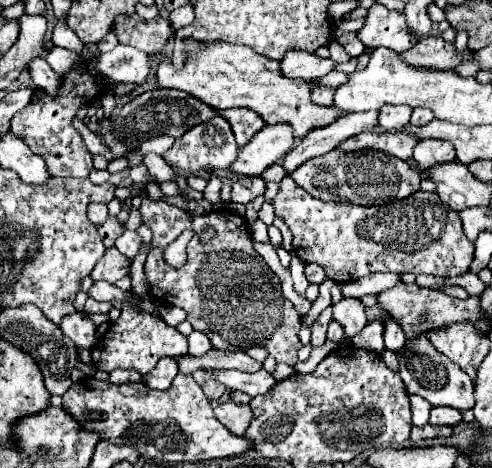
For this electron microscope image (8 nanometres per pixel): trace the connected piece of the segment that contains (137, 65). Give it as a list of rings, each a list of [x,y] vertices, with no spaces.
[[[118,44],[112,52],[98,56],[98,70],[114,82],[144,84],[150,74],[150,58],[142,50]]]

